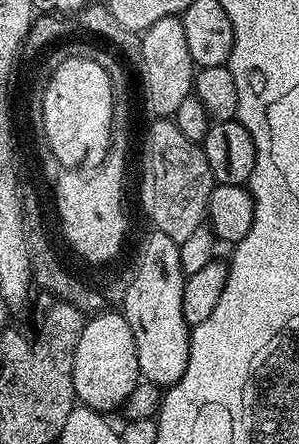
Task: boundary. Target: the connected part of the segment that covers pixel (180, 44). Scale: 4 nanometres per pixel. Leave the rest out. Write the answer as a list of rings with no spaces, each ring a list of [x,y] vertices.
[[[182,17],[157,20],[142,31],[139,58],[143,61],[143,102],[155,118],[171,118],[181,108],[181,100],[192,97],[197,67],[189,56],[189,43],[185,41]]]

